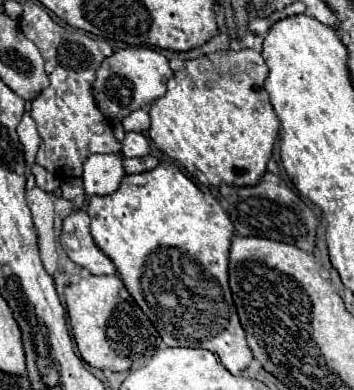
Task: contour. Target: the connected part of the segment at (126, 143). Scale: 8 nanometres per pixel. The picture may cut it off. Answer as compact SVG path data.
M127 132L125 140L123 140L123 156L125 158L139 158L139 156L147 156L149 154L149 142L143 134L139 132Z

